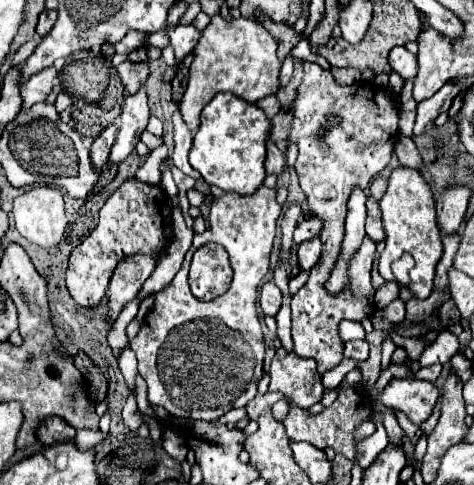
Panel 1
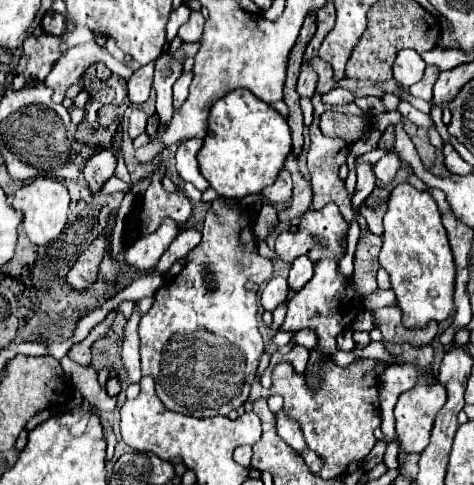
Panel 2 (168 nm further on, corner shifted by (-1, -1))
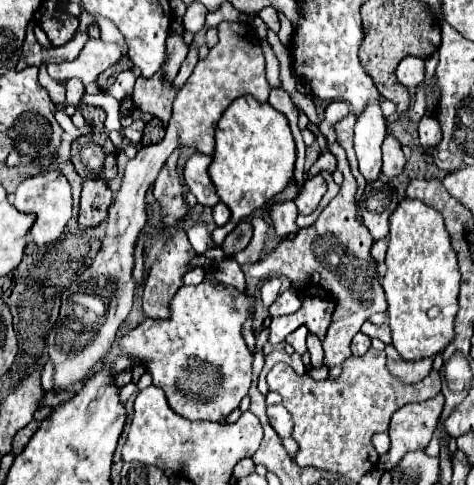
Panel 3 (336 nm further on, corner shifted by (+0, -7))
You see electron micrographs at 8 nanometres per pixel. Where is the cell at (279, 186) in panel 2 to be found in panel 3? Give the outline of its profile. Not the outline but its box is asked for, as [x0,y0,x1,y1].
[269,201,299,239]

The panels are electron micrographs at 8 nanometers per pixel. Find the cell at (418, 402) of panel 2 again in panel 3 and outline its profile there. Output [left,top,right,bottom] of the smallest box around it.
[379,393,445,469]

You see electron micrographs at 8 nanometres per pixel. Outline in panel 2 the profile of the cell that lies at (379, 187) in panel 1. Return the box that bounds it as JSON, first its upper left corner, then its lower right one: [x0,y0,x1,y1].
[374,153,400,185]

